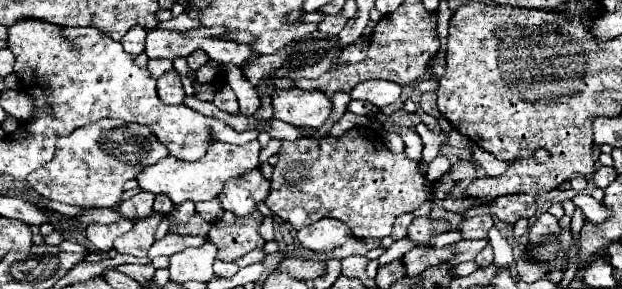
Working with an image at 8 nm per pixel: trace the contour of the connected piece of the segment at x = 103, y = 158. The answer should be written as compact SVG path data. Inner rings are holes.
M99 120L57 138L55 156L43 168L27 176L27 184L43 198L63 202L77 208L103 208L115 206L121 200L123 184L137 178L137 172L165 158L167 148L155 138L145 124L125 124L121 120ZM97 124L121 124L101 128Z

